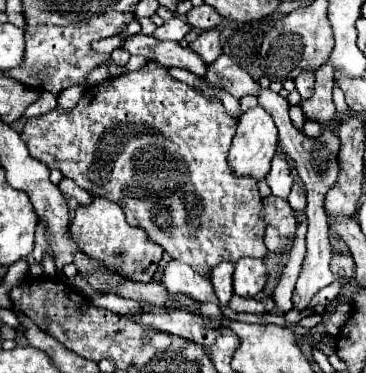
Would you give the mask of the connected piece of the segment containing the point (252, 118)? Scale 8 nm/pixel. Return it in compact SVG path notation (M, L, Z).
M260 105L242 113L238 119L238 131L234 135L234 141L228 153L232 171L236 175L252 175L254 179L262 179L270 171L270 163L272 163L276 149L278 149L278 129L274 125L272 115Z

